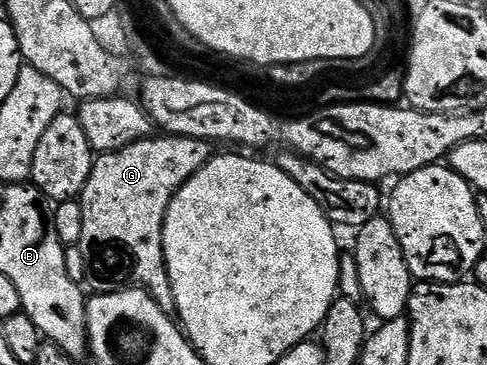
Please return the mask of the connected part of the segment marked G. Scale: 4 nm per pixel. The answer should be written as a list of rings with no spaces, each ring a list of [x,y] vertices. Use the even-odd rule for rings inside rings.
[[[154,134],[144,140],[123,146],[114,152],[102,152],[94,159],[93,169],[87,178],[87,186],[83,186],[80,194],[81,209],[83,210],[83,234],[81,235],[81,243],[79,245],[83,254],[83,262],[85,263],[85,279],[86,285],[93,287],[94,293],[98,292],[115,292],[118,288],[125,285],[133,285],[138,288],[144,288],[151,294],[151,298],[155,298],[155,302],[159,302],[159,306],[170,314],[176,313],[177,303],[175,302],[175,294],[171,286],[171,278],[167,270],[167,262],[165,261],[165,215],[171,206],[171,202],[175,198],[175,194],[191,179],[198,170],[204,166],[215,155],[214,145],[208,140],[200,140],[199,138],[187,138],[186,136],[171,136],[168,134]]]

